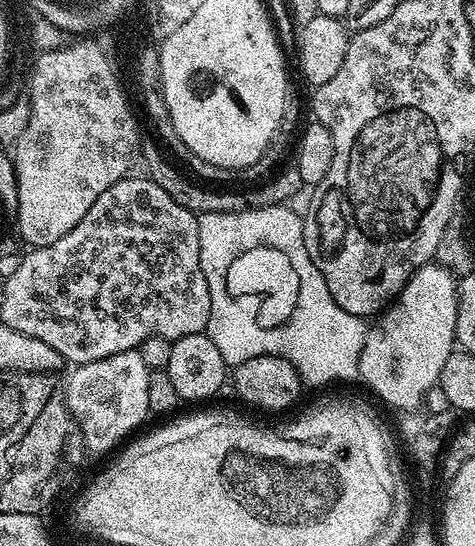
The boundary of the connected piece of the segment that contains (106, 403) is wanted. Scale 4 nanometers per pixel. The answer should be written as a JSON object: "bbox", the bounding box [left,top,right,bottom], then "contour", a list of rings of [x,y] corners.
{"bbox":[65,351,152,454],"contour":[[[139,351],[118,353],[109,355],[109,359],[97,359],[80,365],[74,370],[76,373],[72,375],[71,382],[65,385],[67,411],[78,425],[82,448],[88,454],[107,453],[111,448],[114,450],[149,417],[149,379],[152,370],[147,369],[147,361],[141,354]]]}

